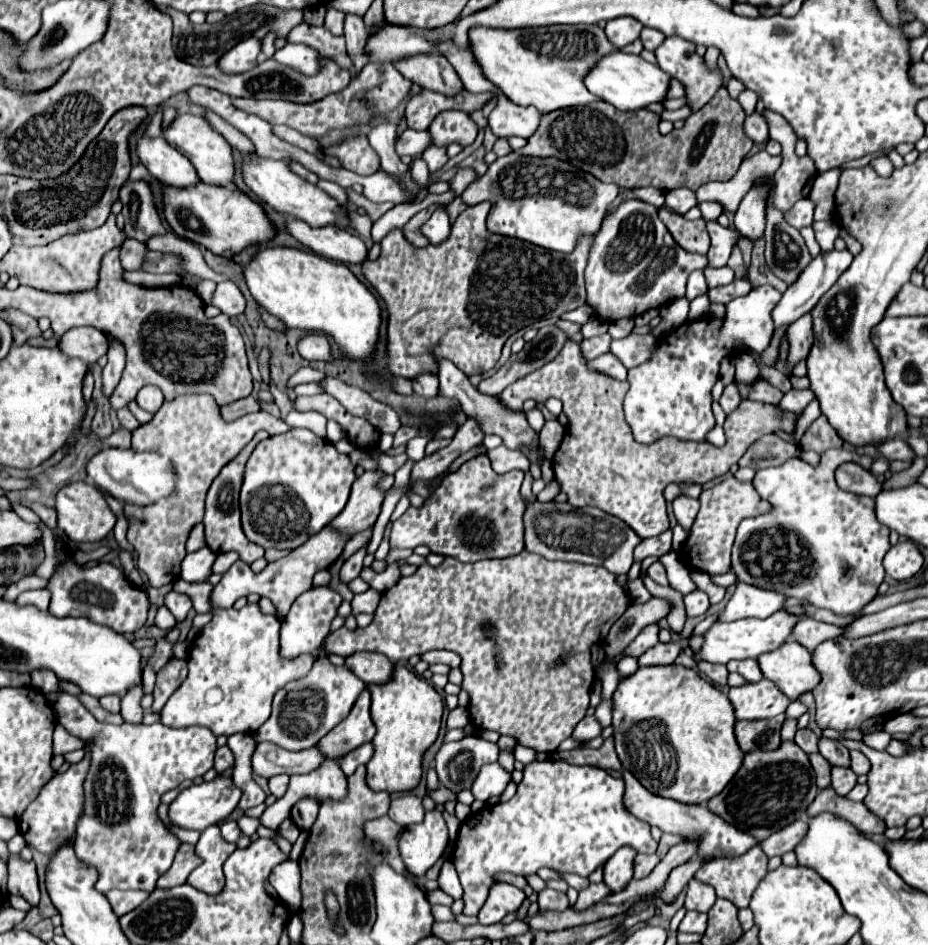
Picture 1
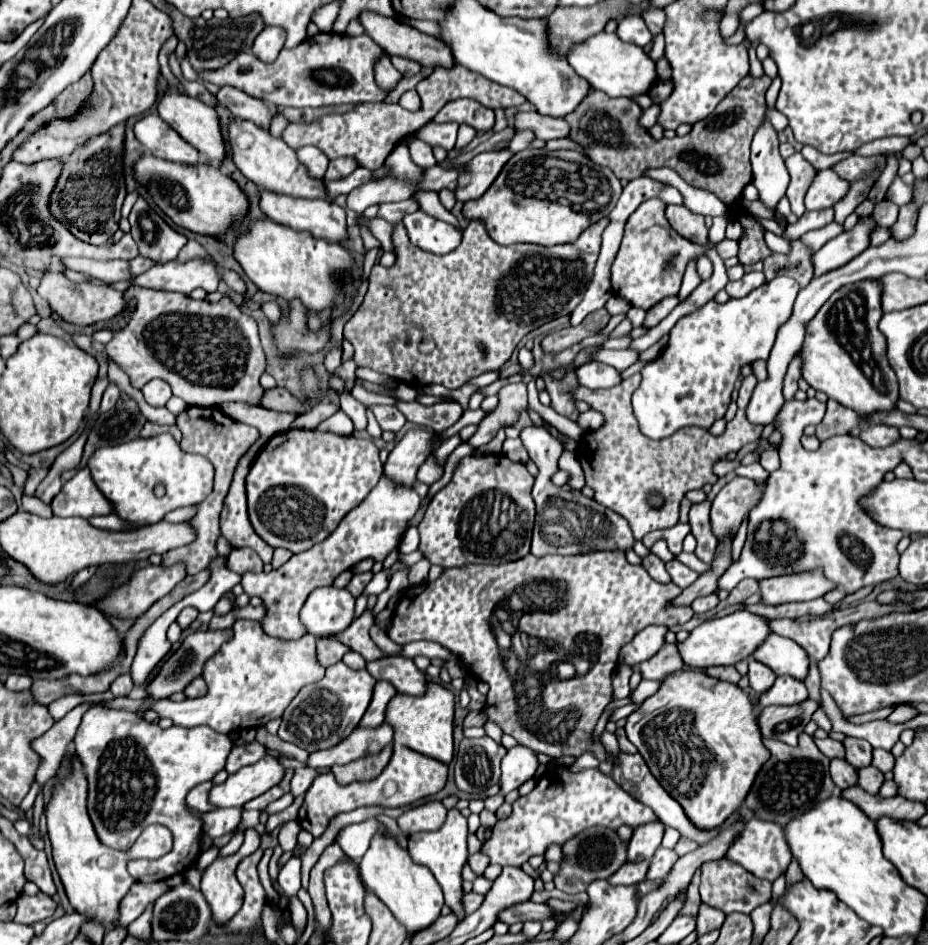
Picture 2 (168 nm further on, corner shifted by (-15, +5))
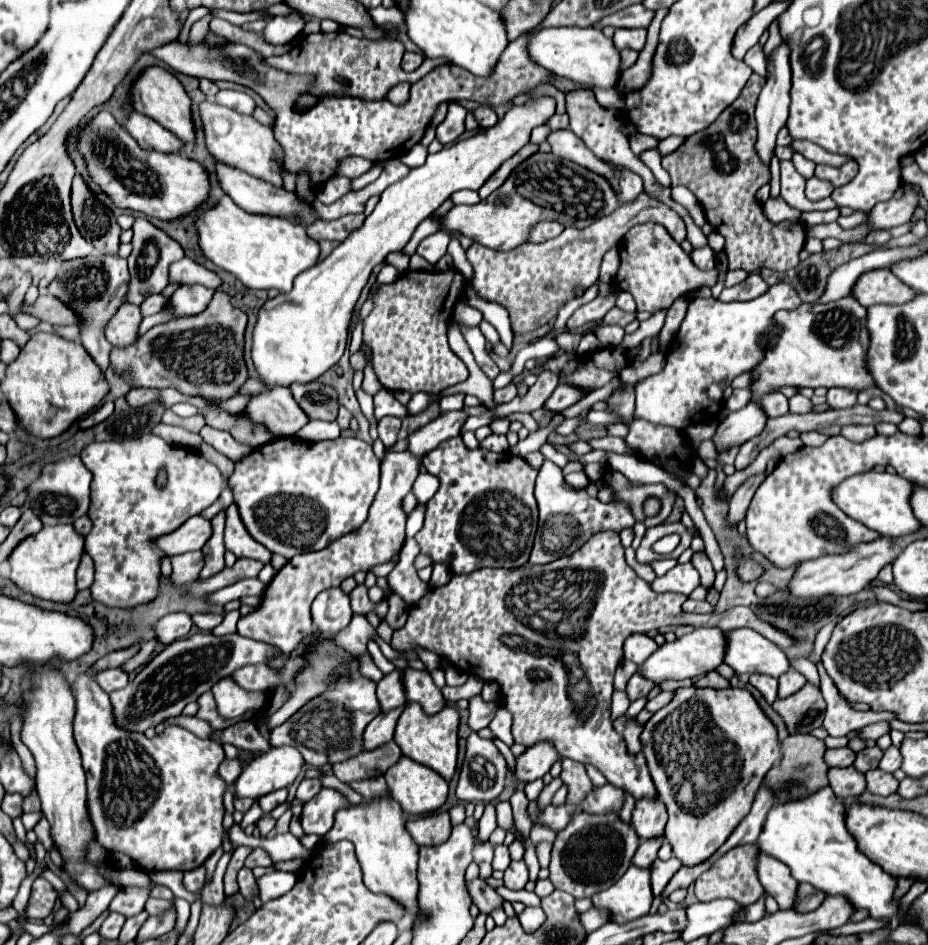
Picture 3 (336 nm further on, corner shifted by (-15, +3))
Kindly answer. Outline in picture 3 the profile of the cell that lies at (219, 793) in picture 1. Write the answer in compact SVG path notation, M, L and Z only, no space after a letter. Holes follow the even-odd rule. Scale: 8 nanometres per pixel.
M269 748L249 762L235 782L235 794L241 798L259 798L273 790L287 788L303 770L305 760L297 748Z

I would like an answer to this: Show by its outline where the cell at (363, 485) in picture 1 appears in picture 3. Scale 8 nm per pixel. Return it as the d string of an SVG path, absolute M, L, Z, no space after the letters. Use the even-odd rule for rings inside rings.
M441 412L433 422L409 434L409 452L425 456L431 448L437 448L443 440L455 438L461 434L461 426L467 420L467 412Z

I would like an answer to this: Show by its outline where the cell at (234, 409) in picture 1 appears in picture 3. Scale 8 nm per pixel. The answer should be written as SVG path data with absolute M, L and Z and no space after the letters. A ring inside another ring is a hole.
M309 382L305 386L293 384L291 386L293 398L305 410L311 420L325 420L333 422L339 412L337 390L323 382Z

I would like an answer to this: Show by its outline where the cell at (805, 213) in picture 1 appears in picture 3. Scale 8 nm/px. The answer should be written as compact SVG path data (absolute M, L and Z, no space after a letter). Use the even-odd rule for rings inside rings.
M811 176L811 178L807 180L807 190L805 190L805 194L807 194L809 200L823 200L823 198L831 196L833 190L835 190L835 186L833 186L831 182L819 180L819 178Z

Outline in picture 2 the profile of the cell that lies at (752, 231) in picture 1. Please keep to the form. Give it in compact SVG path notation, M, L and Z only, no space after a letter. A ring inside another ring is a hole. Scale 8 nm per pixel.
M767 120L753 136L751 164L753 164L751 184L759 192L759 202L763 202L769 210L777 210L779 200L785 196L789 174L785 168L785 160L779 154L777 132Z

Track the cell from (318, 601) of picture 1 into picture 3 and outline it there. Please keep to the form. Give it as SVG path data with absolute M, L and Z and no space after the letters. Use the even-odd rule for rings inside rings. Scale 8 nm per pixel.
M329 588L323 590L311 608L313 614L313 624L323 632L323 634L337 634L351 622L351 604L349 604L349 594L345 594L341 588Z

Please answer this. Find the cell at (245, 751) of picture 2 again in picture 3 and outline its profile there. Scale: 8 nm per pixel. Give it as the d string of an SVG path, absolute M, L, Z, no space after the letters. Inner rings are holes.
M235 758L235 760L223 760L217 772L219 772L219 776L225 780L225 784L231 786L231 784L237 780L237 776L241 774L241 762L239 762L237 758Z

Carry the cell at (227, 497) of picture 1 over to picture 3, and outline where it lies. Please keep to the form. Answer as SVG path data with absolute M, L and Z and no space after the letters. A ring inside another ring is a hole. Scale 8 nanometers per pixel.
M231 504L227 510L223 542L225 542L225 548L229 552L233 552L237 558L253 558L263 564L269 564L269 560L271 560L271 552L267 552L267 548L263 548L259 542L251 540L249 532L245 530L245 526L239 518L235 504Z

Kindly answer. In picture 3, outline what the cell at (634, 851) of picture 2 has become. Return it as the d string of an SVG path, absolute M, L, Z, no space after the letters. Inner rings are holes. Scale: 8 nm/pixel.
M651 798L637 800L631 814L631 824L641 840L661 836L667 824L667 810L661 804L661 800L651 800Z

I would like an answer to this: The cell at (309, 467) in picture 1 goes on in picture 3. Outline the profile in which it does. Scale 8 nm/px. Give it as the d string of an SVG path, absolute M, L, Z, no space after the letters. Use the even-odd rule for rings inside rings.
M339 436L335 440L311 444L299 438L277 438L237 460L227 484L247 532L273 554L291 560L295 554L323 550L333 540L361 528L379 488L379 464L373 448L353 436Z

